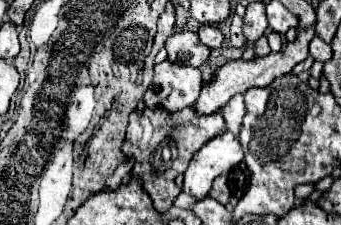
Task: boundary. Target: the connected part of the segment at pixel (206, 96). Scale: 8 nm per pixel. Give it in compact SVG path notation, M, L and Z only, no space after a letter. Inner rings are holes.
M305 28L305 30L299 30L299 32L297 32L297 40L295 40L295 42L287 44L287 46L285 46L281 52L277 52L277 54L269 54L269 56L265 56L265 58L253 58L253 60L249 60L249 62L245 62L245 60L227 62L225 66L221 66L221 68L215 72L215 78L213 78L209 84L203 86L201 96L199 96L197 102L195 102L195 110L197 110L199 114L213 114L213 112L221 110L221 108L229 102L229 98L233 98L235 94L239 94L239 92L245 94L245 90L259 88L259 86L261 86L261 88L263 88L263 86L269 86L275 78L279 78L279 76L283 76L283 74L289 74L295 64L299 64L301 60L307 58L307 44L311 42L313 36L315 36L315 28Z

